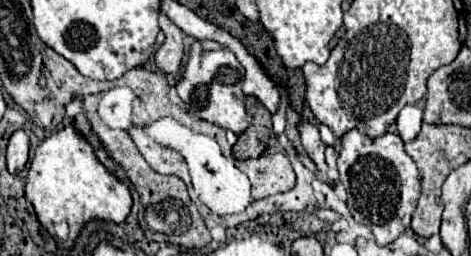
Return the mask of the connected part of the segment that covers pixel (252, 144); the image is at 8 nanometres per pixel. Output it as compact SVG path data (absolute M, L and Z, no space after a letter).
M245 96L245 108L247 113L251 116L251 123L249 128L238 136L236 144L233 146L233 156L236 160L247 160L249 158L257 158L263 154L273 134L271 128L271 114L267 112L267 108L257 102L253 96Z

